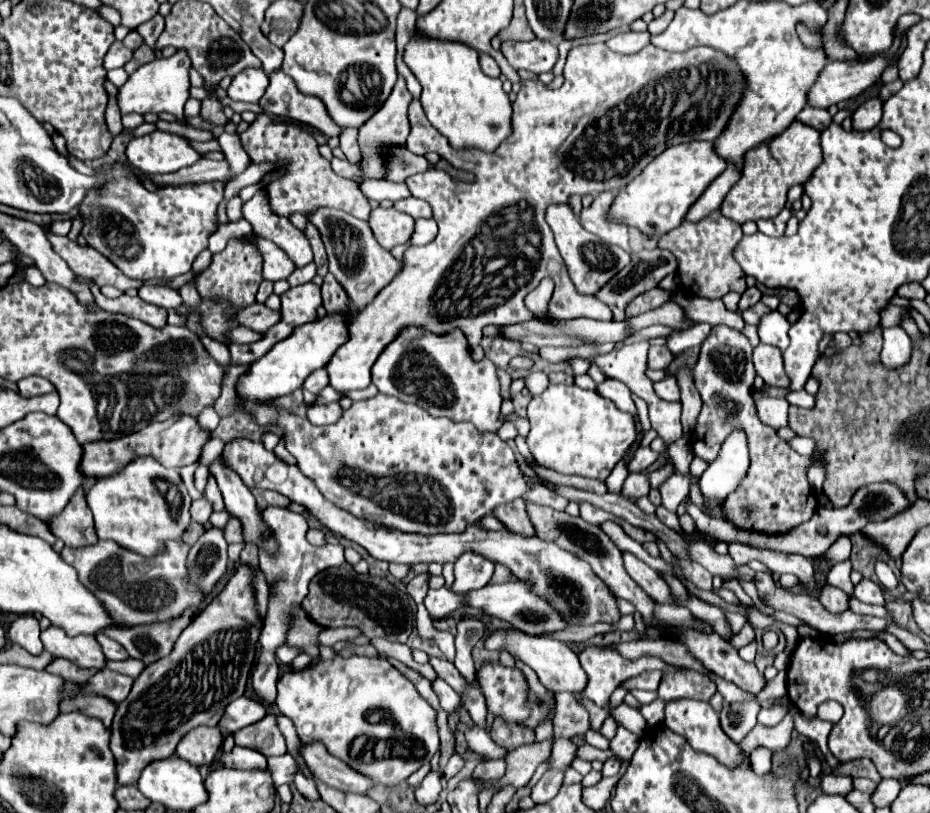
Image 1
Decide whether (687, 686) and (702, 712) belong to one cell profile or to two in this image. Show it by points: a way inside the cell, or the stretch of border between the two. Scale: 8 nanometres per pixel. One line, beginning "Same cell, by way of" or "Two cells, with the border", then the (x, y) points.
Two cells, with the border (666, 702), (681, 700), (682, 698), (691, 698), (692, 700), (709, 702)

